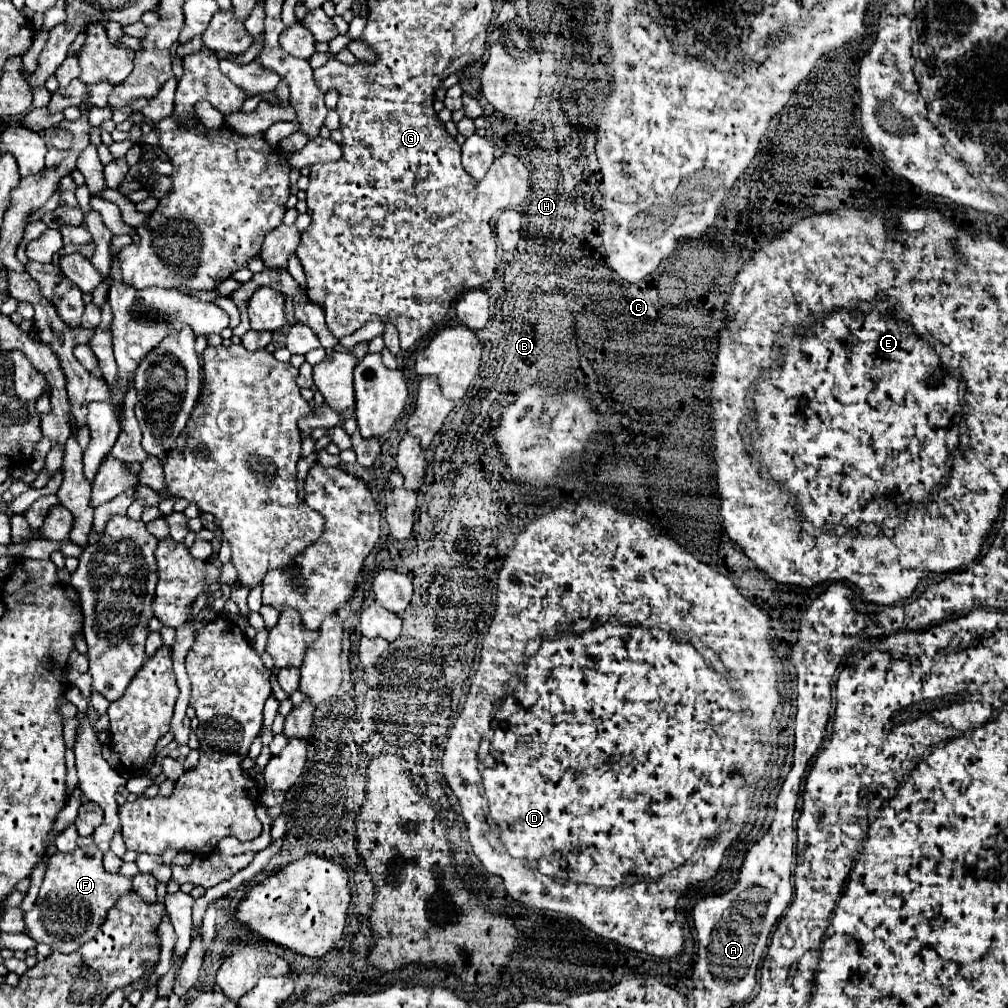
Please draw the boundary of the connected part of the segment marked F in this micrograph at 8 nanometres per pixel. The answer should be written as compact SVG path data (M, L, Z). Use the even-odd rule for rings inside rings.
M86 845L74 849L72 853L56 851L50 857L40 889L42 895L36 899L34 909L26 913L24 933L36 943L46 943L52 949L76 951L98 933L100 925L106 921L108 909L120 899L120 895L130 893L132 879L118 873L106 873L100 849L96 849L96 845Z

